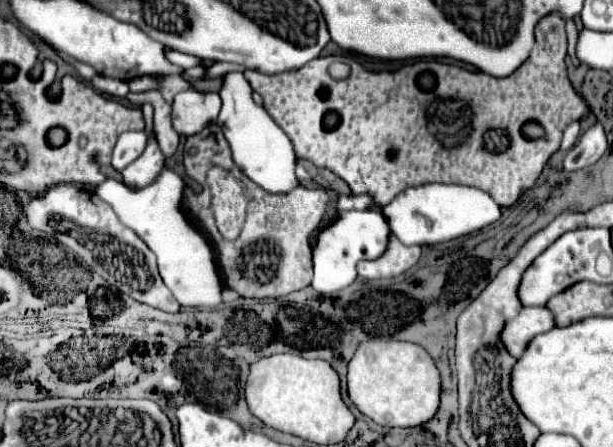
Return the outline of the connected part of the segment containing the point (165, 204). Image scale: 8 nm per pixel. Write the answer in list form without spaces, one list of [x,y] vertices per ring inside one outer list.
[[[164,167],[164,171],[158,175],[158,179],[144,189],[128,189],[124,185],[118,187],[118,183],[114,183],[114,185],[116,185],[116,191],[112,193],[112,197],[108,197],[114,211],[118,213],[120,221],[126,227],[134,229],[138,233],[138,237],[142,237],[142,241],[146,241],[146,245],[154,251],[154,255],[158,259],[158,267],[160,267],[160,277],[164,279],[166,287],[172,291],[176,301],[182,307],[216,307],[216,305],[220,305],[222,303],[222,281],[218,275],[212,247],[210,247],[208,239],[196,227],[190,225],[190,221],[186,219],[186,215],[182,211],[184,181],[174,171]]]

